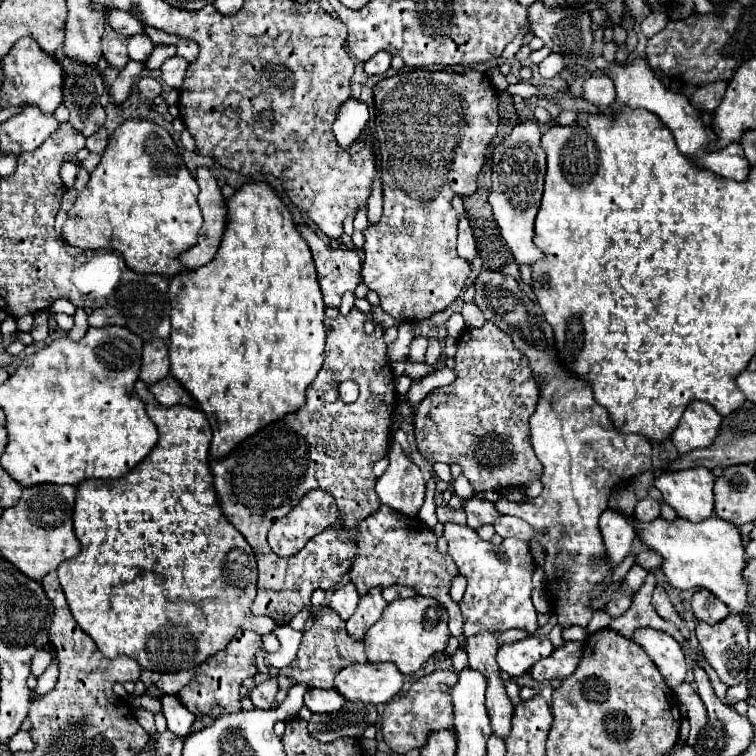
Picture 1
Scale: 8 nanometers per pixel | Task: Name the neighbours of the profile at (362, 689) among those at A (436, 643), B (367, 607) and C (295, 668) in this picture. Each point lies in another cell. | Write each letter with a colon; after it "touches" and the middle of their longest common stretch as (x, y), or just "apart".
A: touches (388, 661)
B: apart
C: touches (344, 667)

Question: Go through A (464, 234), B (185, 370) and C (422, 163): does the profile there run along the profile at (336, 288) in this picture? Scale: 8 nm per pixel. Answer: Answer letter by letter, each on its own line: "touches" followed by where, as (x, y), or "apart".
A: apart
B: touches (314, 265)
C: touches (360, 271)

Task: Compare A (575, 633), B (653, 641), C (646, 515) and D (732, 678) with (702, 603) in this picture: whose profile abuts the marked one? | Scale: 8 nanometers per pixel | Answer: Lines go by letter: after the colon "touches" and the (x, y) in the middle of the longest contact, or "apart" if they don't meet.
A: apart
B: apart
C: apart
D: touches (716, 623)

